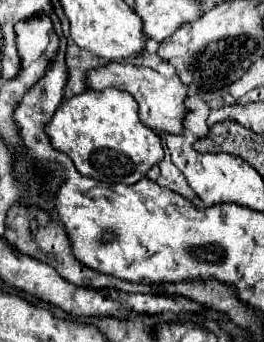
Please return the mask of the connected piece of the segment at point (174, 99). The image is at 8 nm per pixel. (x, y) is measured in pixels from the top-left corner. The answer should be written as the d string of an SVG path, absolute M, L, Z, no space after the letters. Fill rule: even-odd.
M110 62L106 66L98 66L94 70L90 70L86 74L86 88L90 90L104 90L104 88L118 88L124 90L128 94L134 96L134 100L140 106L140 122L152 130L158 130L162 134L180 134L182 128L182 120L186 116L186 92L188 88L182 84L182 80L178 76L172 78L164 78L160 76L156 70L146 68L146 66L136 66L136 64L128 64L128 62Z

